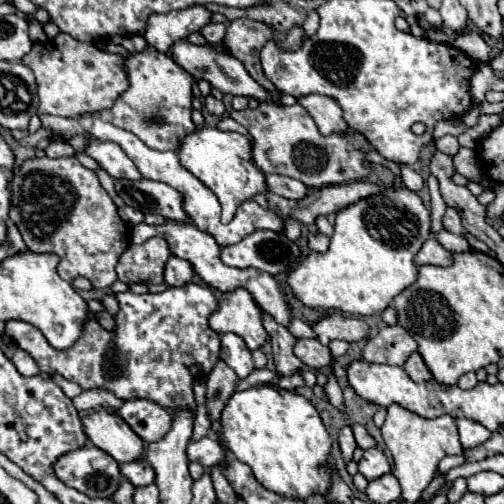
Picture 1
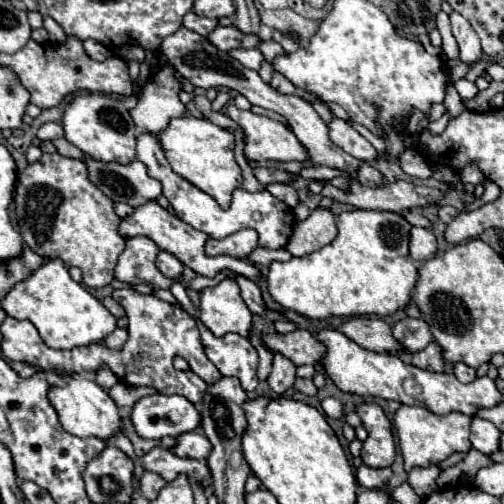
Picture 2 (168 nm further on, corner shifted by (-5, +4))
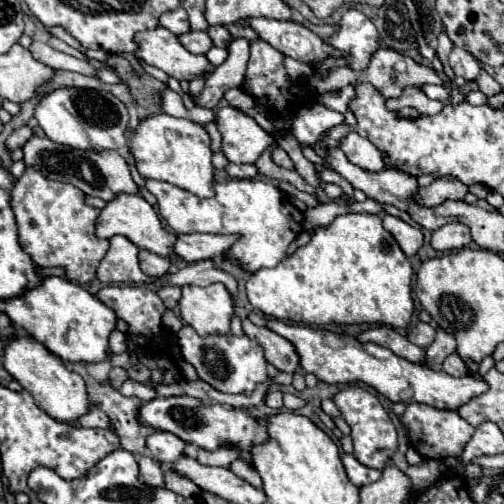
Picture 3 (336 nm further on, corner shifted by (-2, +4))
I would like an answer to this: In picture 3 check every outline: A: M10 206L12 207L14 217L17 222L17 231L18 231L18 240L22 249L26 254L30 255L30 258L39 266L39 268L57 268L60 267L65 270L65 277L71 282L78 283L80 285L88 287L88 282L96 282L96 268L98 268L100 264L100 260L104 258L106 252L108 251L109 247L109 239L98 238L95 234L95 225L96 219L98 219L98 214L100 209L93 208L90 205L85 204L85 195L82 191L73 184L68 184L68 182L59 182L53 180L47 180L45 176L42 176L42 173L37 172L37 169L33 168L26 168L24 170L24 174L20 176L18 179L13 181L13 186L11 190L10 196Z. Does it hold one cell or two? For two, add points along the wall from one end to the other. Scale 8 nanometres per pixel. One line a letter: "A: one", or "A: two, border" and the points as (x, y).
A: one

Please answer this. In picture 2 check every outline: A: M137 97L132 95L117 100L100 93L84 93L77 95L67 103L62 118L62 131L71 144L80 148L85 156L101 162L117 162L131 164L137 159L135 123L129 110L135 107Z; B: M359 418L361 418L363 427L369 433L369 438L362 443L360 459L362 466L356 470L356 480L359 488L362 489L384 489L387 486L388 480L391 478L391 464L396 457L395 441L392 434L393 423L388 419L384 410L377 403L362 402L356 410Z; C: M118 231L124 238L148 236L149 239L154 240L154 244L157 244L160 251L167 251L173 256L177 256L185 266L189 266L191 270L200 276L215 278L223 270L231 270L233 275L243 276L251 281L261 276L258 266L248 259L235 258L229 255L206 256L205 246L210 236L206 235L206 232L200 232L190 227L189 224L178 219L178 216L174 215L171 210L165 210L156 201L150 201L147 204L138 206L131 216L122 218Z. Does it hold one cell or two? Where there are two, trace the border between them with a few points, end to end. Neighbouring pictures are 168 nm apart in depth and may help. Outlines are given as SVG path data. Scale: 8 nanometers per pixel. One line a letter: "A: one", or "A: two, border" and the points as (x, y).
A: one
B: two, border (362, 465), (374, 468), (389, 467)
C: one

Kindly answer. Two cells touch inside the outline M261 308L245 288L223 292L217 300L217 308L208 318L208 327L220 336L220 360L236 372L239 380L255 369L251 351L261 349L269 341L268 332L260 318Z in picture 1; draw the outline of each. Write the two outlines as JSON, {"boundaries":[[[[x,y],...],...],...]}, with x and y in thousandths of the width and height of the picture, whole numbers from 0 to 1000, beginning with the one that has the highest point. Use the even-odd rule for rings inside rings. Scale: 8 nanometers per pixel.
{"boundaries":[[[[486,571],[442,579],[431,611],[413,631],[413,649],[431,663],[464,661],[498,696],[518,692],[534,677],[516,631],[518,611]]],[[[464,661],[435,663],[437,714],[468,738],[474,754],[488,750],[506,732],[498,694],[476,667]]]]}

